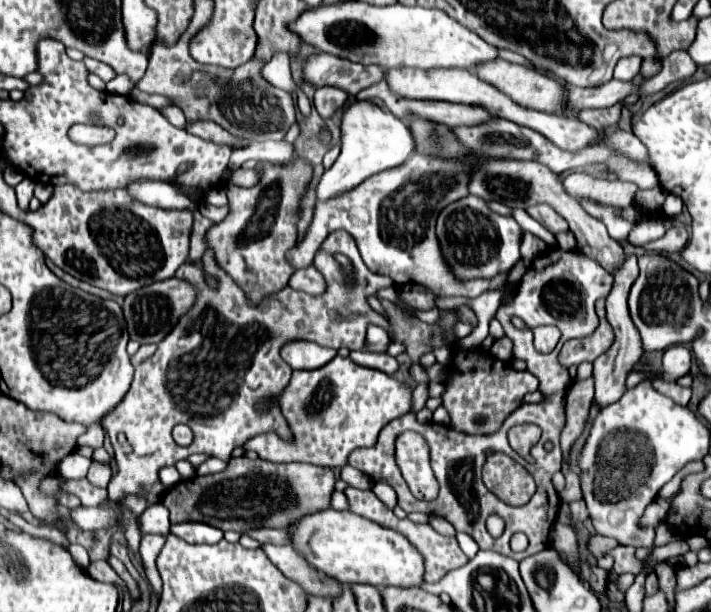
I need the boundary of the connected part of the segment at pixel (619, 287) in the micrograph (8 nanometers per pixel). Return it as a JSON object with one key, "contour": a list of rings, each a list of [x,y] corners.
{"contour":[[[636,254],[628,256],[622,264],[622,268],[618,268],[618,272],[612,272],[614,276],[614,284],[612,290],[606,298],[606,318],[614,328],[616,340],[612,344],[612,348],[598,356],[594,360],[594,380],[596,380],[596,394],[594,394],[594,402],[598,408],[604,408],[612,402],[616,402],[624,392],[626,392],[626,376],[632,370],[632,366],[640,360],[642,356],[642,340],[638,340],[638,328],[634,326],[634,322],[630,320],[630,312],[628,312],[628,292],[632,282],[638,278],[638,264],[636,264]]]}

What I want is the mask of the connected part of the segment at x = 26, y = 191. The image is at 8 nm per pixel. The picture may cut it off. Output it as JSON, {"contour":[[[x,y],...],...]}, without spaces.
{"contour":[[[24,178],[16,188],[16,198],[18,198],[18,206],[22,210],[28,210],[28,202],[32,200],[34,196],[34,182],[30,178]]]}

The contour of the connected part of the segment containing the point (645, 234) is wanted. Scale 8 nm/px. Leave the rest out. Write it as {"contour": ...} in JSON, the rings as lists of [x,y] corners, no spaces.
{"contour":[[[642,219],[636,228],[632,230],[632,234],[628,236],[628,242],[630,244],[646,244],[646,242],[652,242],[652,240],[658,240],[660,236],[664,236],[666,228],[656,222],[656,220]]]}

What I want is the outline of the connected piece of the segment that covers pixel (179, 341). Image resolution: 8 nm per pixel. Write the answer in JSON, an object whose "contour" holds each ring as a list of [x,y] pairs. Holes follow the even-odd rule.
{"contour":[[[338,230],[326,238],[316,256],[316,268],[328,282],[328,290],[322,296],[310,296],[286,286],[266,296],[256,308],[248,304],[244,290],[218,268],[212,248],[206,248],[198,262],[184,262],[178,268],[176,278],[188,280],[198,288],[196,302],[170,334],[156,344],[154,354],[144,356],[146,348],[142,346],[132,356],[136,368],[134,382],[122,404],[114,412],[108,412],[100,424],[110,436],[118,466],[118,474],[108,484],[110,500],[118,502],[124,494],[132,492],[144,496],[148,502],[157,502],[167,490],[159,481],[158,470],[190,454],[204,452],[228,460],[236,446],[262,432],[276,432],[284,440],[292,438],[278,408],[268,414],[254,410],[254,402],[276,396],[278,388],[290,382],[292,368],[280,358],[282,344],[292,338],[304,338],[326,348],[346,346],[348,350],[362,350],[368,324],[388,328],[384,318],[368,306],[366,298],[376,294],[380,286],[390,285],[392,280],[366,268],[354,240],[346,232]],[[334,252],[346,254],[354,264],[354,288],[342,284],[342,268],[332,258]],[[206,276],[216,280],[216,288],[208,286]],[[180,422],[188,424],[194,432],[190,446],[178,446],[172,440],[172,428]]]}

